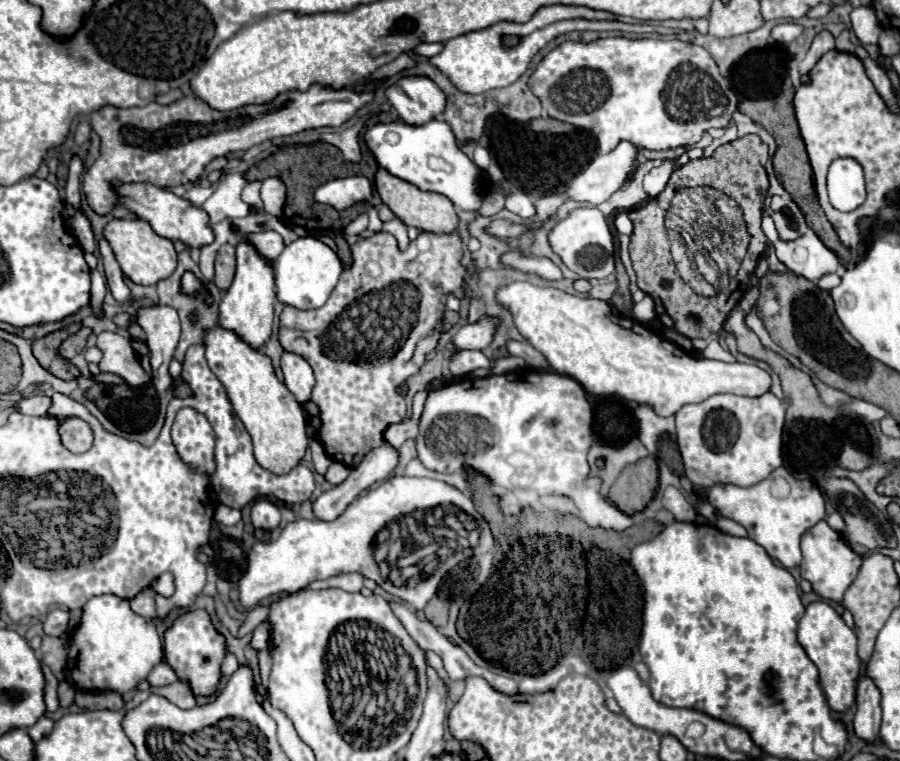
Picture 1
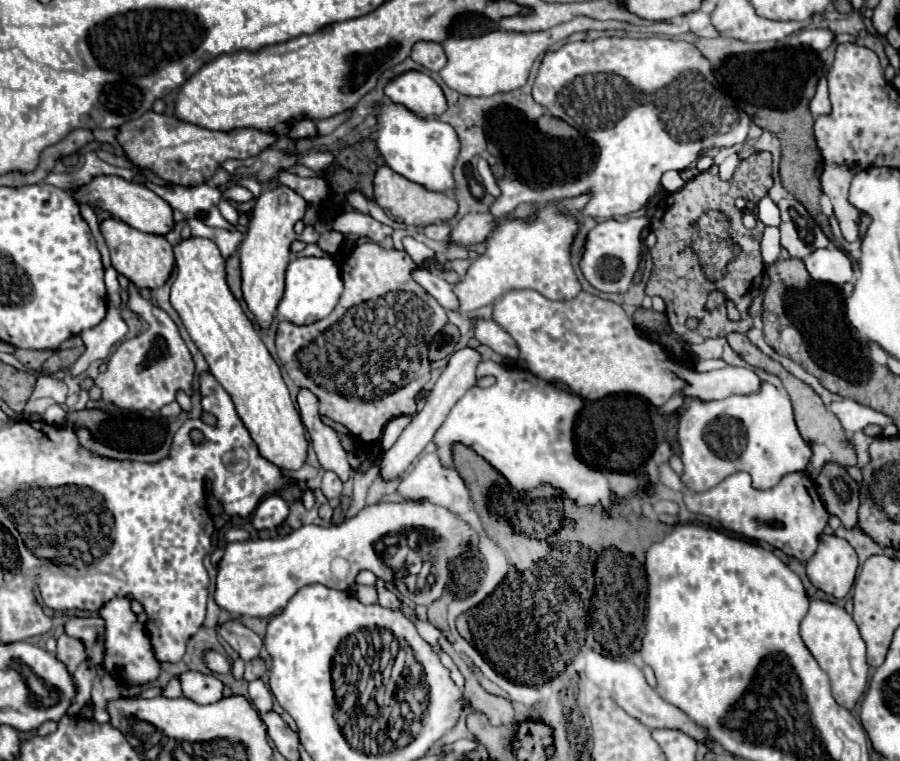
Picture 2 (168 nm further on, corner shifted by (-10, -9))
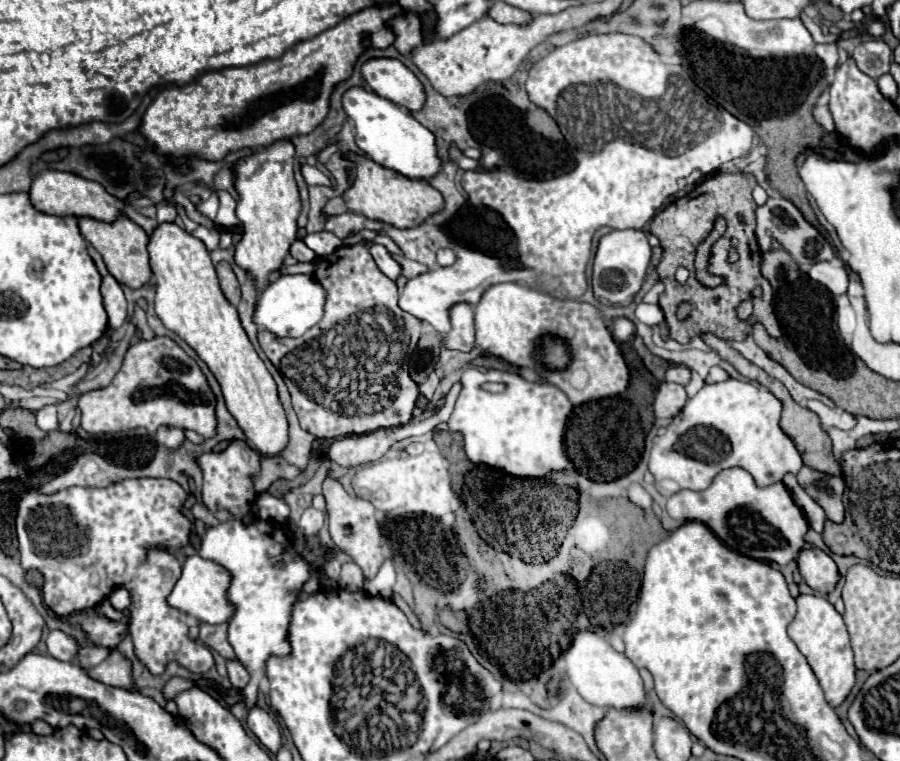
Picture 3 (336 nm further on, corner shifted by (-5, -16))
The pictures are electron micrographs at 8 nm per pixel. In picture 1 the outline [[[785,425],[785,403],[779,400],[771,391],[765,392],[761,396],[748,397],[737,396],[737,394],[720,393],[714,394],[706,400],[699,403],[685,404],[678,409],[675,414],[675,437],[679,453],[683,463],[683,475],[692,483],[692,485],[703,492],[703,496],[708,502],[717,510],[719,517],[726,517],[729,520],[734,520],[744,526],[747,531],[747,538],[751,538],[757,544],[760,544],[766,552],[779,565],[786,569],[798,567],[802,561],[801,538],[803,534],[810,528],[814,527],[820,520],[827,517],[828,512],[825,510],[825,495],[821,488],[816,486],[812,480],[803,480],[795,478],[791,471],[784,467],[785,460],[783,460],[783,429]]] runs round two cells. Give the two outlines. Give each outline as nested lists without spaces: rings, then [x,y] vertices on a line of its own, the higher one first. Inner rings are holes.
[[[771,391],[761,396],[714,394],[699,403],[685,404],[675,414],[675,437],[683,475],[701,491],[714,484],[750,487],[784,466],[785,403]]]
[[[786,467],[776,468],[770,476],[754,486],[714,484],[704,490],[703,496],[717,510],[719,517],[726,517],[744,526],[747,538],[760,544],[779,565],[786,569],[798,567],[802,561],[801,538],[810,528],[827,517],[825,495],[812,480],[795,478]]]

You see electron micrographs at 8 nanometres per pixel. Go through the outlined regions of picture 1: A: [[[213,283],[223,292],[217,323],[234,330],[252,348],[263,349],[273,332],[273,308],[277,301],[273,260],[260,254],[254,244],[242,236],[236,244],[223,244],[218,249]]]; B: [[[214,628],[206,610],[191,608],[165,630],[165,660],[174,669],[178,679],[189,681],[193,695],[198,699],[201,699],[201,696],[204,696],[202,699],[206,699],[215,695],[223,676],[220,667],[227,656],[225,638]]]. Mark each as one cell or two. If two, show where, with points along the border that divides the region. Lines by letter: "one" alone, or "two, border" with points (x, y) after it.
A: two, border (235, 244), (235, 272), (231, 283), (223, 292)
B: one

